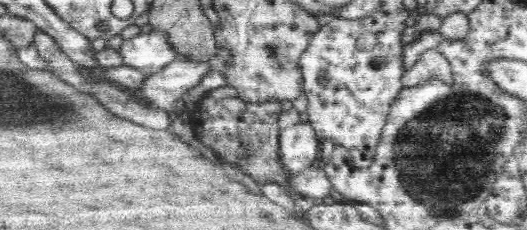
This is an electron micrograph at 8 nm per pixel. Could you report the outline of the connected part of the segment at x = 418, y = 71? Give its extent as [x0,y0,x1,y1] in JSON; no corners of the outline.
[401,50,451,88]

